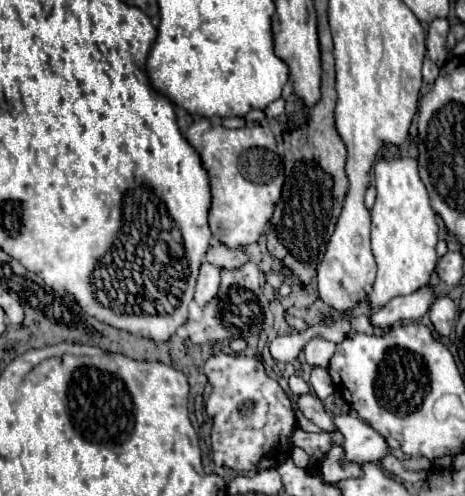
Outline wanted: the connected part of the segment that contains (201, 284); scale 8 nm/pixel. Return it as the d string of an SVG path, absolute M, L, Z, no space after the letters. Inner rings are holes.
M203 262L199 270L199 278L197 278L195 302L199 306L207 306L217 296L219 284L221 284L221 270L209 262Z

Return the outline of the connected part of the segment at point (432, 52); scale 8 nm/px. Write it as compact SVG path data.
M439 18L439 20L433 20L429 24L429 30L427 30L427 54L437 66L443 66L445 60L447 60L447 48L445 48L447 34L449 34L449 22L447 20Z

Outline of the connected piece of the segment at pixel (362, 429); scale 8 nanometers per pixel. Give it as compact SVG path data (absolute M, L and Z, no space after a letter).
M333 414L333 422L345 436L343 462L355 462L355 464L377 462L381 456L387 454L385 438L379 436L361 418L351 416L351 414L347 414L347 416Z

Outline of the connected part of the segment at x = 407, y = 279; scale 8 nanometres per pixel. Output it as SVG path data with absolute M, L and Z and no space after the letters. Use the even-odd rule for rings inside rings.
M393 158L393 160L379 160L375 164L375 188L377 200L371 208L371 248L377 262L377 280L369 294L369 314L375 314L379 308L387 306L391 298L405 296L415 292L417 288L425 286L435 270L437 264L437 214L431 208L429 194L417 174L417 162L411 158Z

